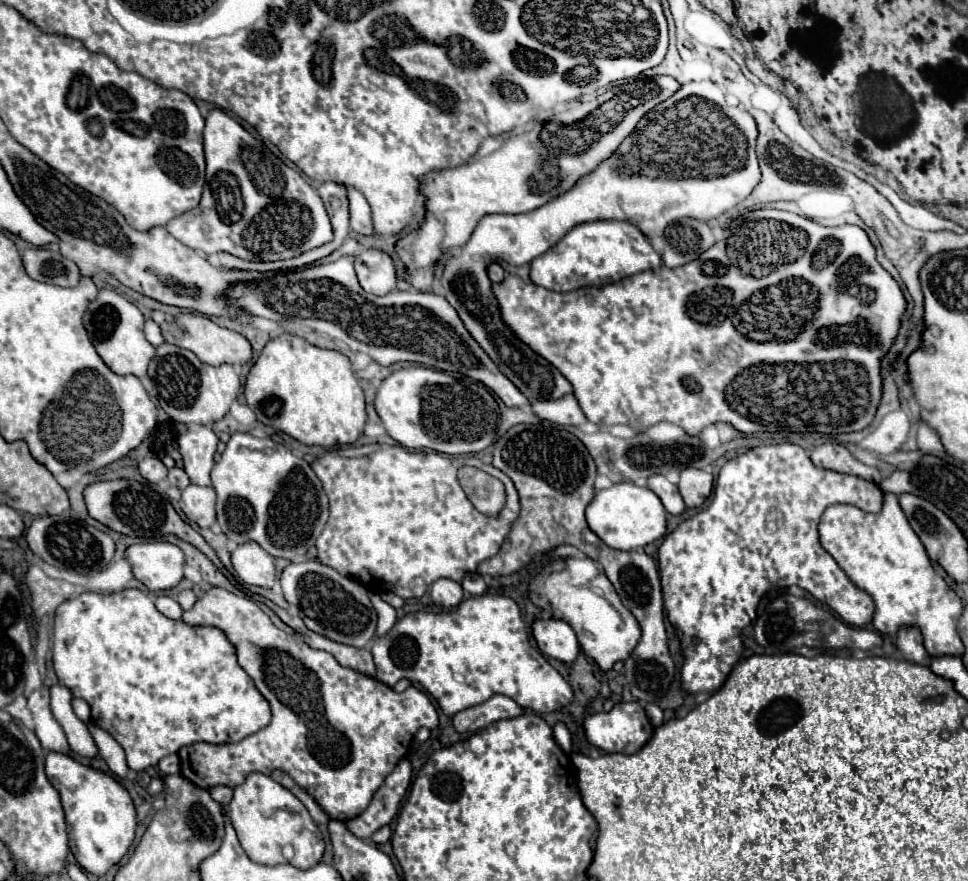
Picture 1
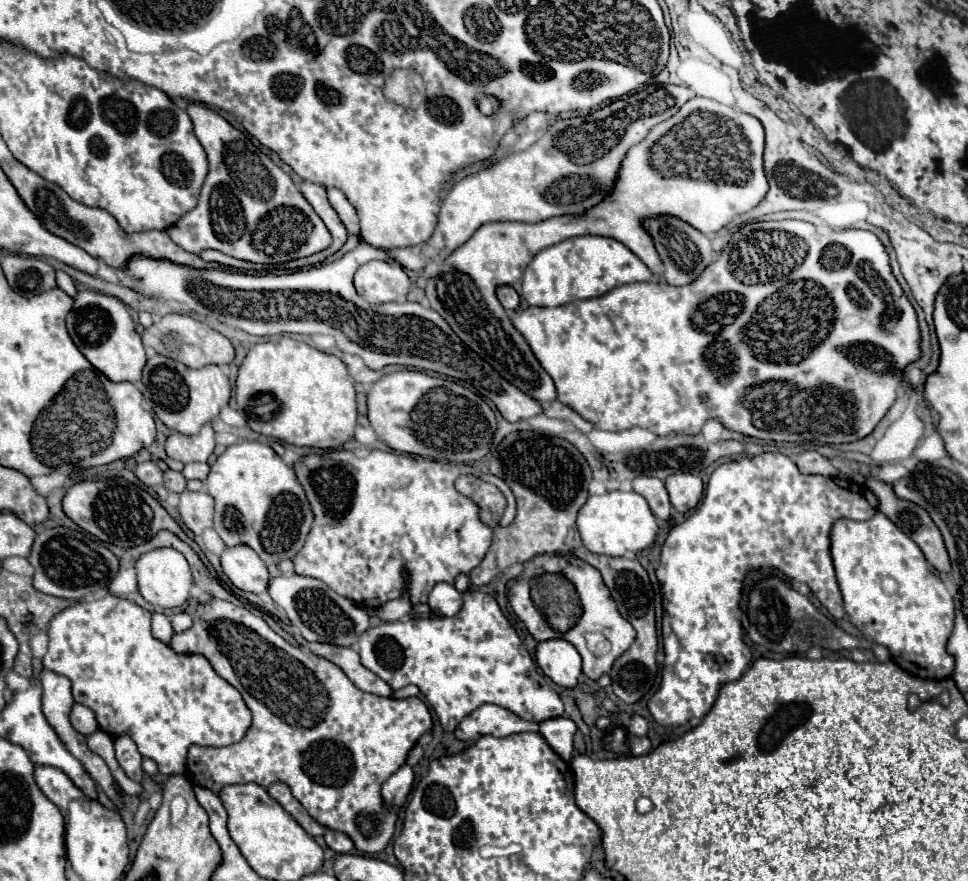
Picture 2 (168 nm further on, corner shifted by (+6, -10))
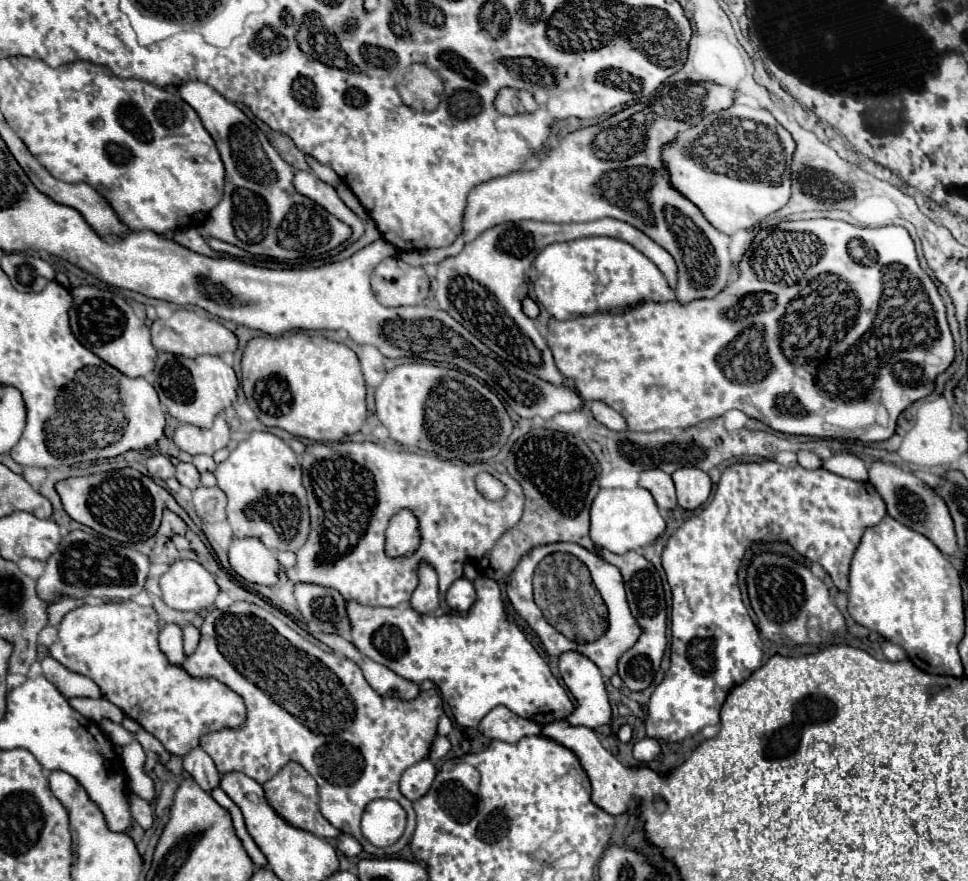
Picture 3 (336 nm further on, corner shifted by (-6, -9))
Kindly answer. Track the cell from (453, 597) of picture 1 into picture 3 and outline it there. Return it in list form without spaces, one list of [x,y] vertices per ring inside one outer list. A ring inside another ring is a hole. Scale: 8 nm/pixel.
[[[463,577],[463,579],[457,579],[457,581],[447,589],[445,601],[447,601],[447,605],[449,605],[453,611],[465,613],[465,611],[475,603],[473,583],[467,581],[465,577]]]

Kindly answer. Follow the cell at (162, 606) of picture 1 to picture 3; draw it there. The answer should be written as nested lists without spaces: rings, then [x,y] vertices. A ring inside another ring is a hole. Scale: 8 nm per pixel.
[[[167,623],[163,625],[161,633],[159,633],[159,647],[161,651],[167,655],[167,659],[175,665],[183,663],[183,631],[179,625],[175,623]]]

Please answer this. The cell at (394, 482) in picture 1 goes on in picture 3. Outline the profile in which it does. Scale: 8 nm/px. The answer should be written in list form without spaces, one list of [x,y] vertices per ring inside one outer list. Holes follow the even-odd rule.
[[[313,443],[307,445],[301,461],[303,469],[303,485],[309,497],[309,513],[311,513],[311,533],[307,543],[297,551],[297,565],[287,569],[287,577],[293,583],[317,583],[323,587],[337,589],[347,601],[355,599],[363,605],[381,605],[381,607],[397,607],[411,599],[413,581],[417,581],[417,563],[423,559],[431,563],[431,567],[439,575],[439,595],[445,595],[449,585],[455,579],[463,577],[465,561],[483,559],[497,539],[511,529],[523,515],[523,489],[521,485],[507,473],[497,473],[489,463],[451,463],[435,457],[425,457],[407,451],[391,451],[377,443]],[[479,473],[491,473],[495,479],[505,483],[507,493],[499,501],[485,499],[477,487],[475,477]],[[401,509],[413,511],[419,523],[419,547],[409,557],[389,557],[385,553],[385,529],[393,515]]]

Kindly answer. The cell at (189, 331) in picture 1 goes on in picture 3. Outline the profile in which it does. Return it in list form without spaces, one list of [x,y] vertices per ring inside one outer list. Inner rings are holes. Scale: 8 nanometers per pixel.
[[[177,309],[169,319],[157,319],[151,325],[151,341],[159,351],[167,351],[173,355],[183,355],[189,359],[195,359],[199,355],[223,355],[223,353],[235,353],[237,351],[237,335],[223,327],[221,323],[199,317],[193,311]]]

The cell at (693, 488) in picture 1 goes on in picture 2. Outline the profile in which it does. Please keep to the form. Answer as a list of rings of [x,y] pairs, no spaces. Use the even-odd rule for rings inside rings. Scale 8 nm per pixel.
[[[679,472],[679,474],[671,474],[665,480],[665,488],[669,492],[669,500],[671,506],[677,512],[689,512],[693,510],[701,496],[703,496],[703,482],[699,476],[693,476],[689,472]]]

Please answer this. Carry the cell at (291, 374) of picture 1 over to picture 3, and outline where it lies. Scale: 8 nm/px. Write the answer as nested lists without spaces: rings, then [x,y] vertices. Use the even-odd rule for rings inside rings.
[[[291,333],[281,337],[255,337],[247,343],[241,361],[241,385],[249,407],[255,411],[257,419],[267,427],[279,427],[291,435],[305,437],[319,443],[341,441],[347,435],[361,431],[367,419],[365,407],[365,381],[359,367],[357,355],[325,337],[309,337],[305,333]]]

